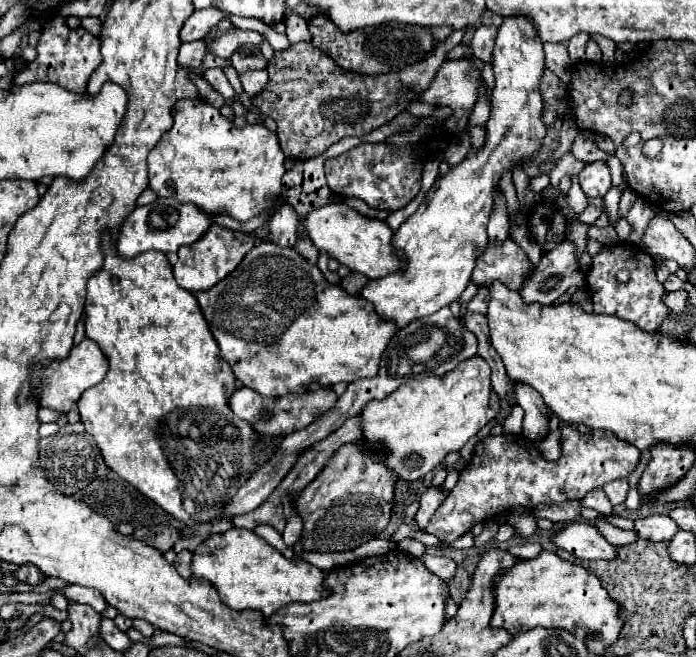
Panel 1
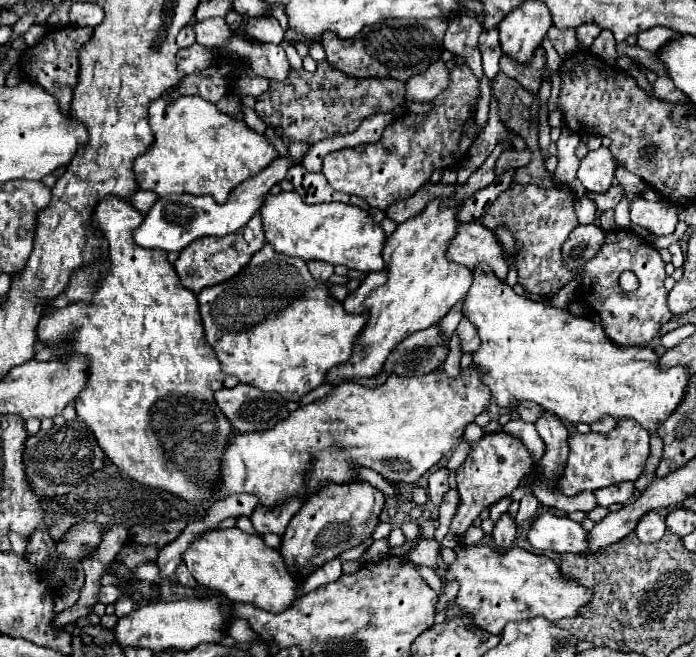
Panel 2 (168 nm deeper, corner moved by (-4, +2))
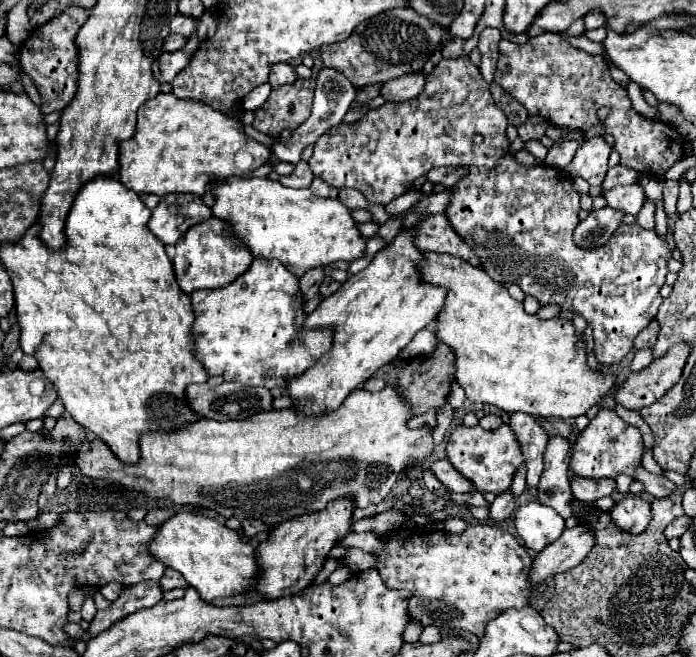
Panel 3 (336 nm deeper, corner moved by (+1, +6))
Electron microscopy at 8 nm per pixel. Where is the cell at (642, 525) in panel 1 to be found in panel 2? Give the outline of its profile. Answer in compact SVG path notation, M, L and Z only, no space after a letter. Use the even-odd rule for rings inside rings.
M659 512L643 514L641 522L635 528L635 534L641 542L657 542L665 534L665 516Z

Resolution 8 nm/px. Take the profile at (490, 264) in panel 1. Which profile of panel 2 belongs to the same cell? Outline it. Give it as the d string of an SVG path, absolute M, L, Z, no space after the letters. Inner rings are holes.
M481 222L459 224L457 234L447 248L447 256L451 262L467 268L485 262L499 280L507 278L507 262L503 258L501 242L489 228L481 226Z

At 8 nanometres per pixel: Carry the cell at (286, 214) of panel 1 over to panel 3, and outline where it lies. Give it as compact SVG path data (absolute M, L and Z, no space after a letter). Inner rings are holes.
M228 178L214 188L214 196L214 216L228 220L232 224L232 232L248 242L254 256L278 258L284 266L288 266L288 270L292 270L292 274L298 274L298 278L310 268L328 266L338 260L352 262L364 258L366 254L366 240L362 238L354 218L350 216L350 210L336 198L318 198L312 196L310 190L284 188L280 182L268 178Z

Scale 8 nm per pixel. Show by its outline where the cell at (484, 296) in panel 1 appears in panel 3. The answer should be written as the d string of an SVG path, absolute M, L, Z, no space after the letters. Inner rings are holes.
M438 344L436 350L428 356L416 356L412 360L408 360L402 368L394 368L390 364L382 366L380 370L376 370L376 374L372 378L368 378L364 382L364 388L370 392L378 392L388 384L396 384L402 392L402 396L406 398L406 402L412 406L414 414L424 414L428 408L440 408L446 402L446 396L450 392L450 384L454 380L456 368L456 354L450 350L448 344Z

